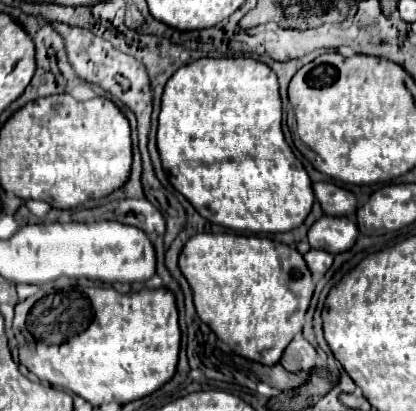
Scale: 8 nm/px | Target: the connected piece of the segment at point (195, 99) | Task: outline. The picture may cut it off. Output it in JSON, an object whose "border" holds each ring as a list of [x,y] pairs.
{"border":[[[222,57],[222,59],[198,59],[190,65],[180,67],[170,81],[166,83],[164,95],[162,95],[162,111],[160,111],[160,121],[158,121],[158,151],[162,157],[162,165],[168,171],[170,183],[180,191],[192,205],[194,209],[208,221],[216,225],[224,225],[236,231],[252,231],[252,233],[284,233],[290,229],[296,229],[304,223],[308,213],[312,211],[314,205],[314,191],[312,191],[312,181],[302,165],[302,161],[294,155],[290,145],[284,141],[282,133],[282,99],[278,91],[278,77],[276,73],[264,65],[262,61],[254,61],[250,57]]]}

